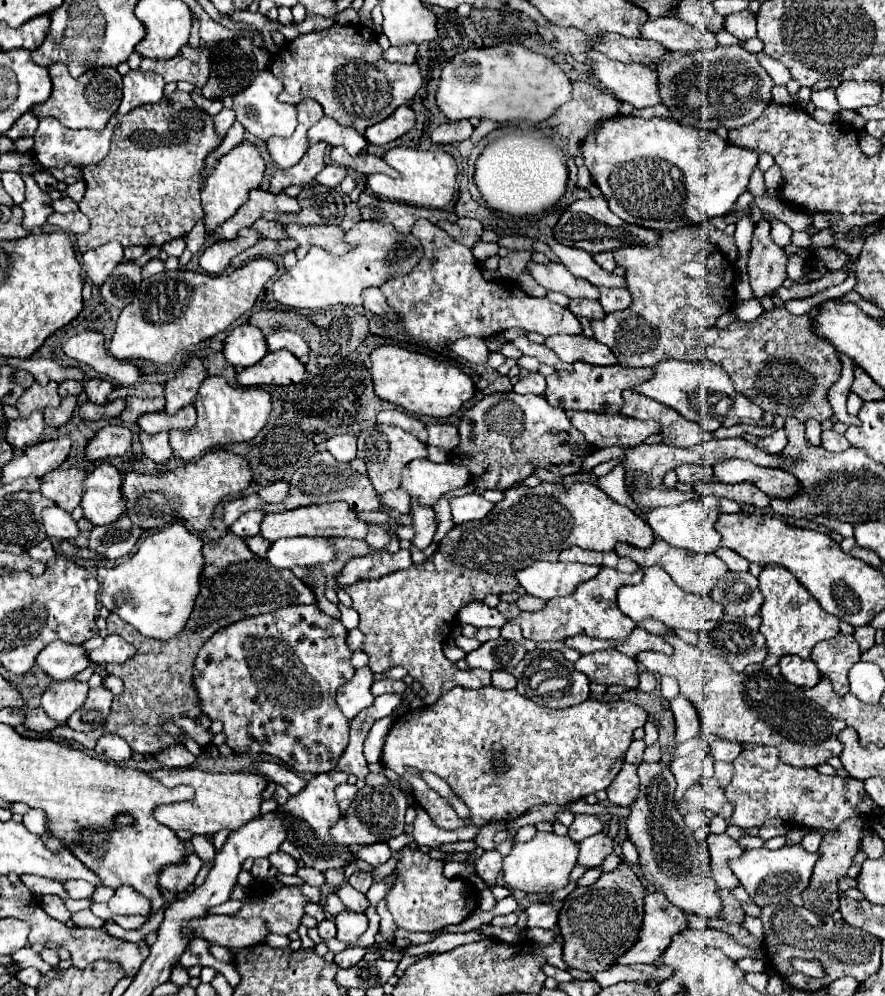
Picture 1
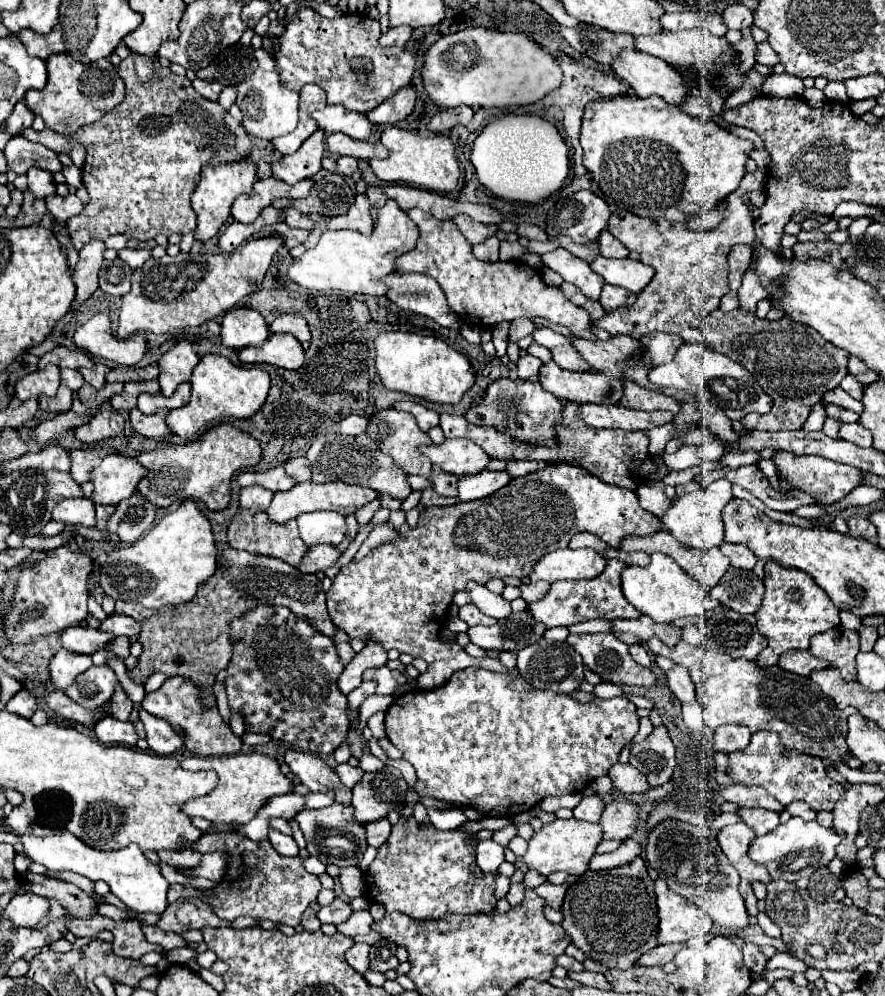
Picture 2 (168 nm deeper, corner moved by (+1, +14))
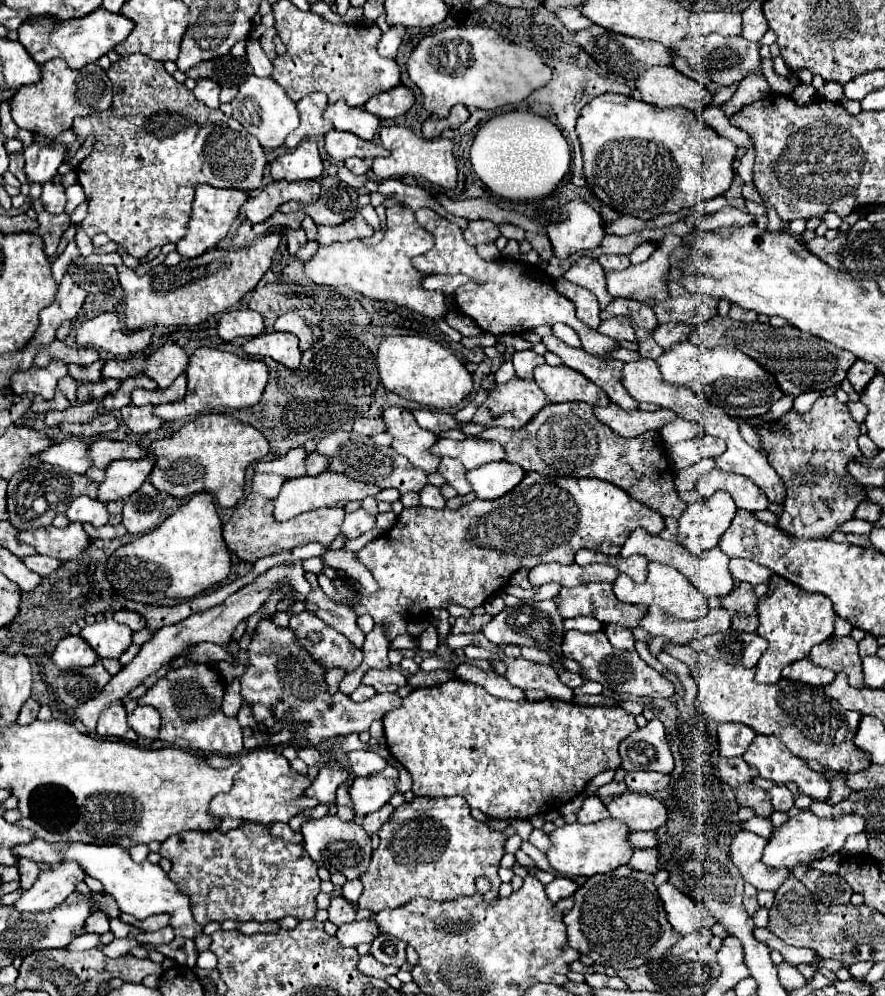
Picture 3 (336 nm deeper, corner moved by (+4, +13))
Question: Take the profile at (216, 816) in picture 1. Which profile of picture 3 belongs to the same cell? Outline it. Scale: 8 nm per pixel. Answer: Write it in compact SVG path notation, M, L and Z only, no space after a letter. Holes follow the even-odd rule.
M253 749L235 757L229 755L209 755L205 757L205 763L209 767L221 769L229 767L233 763L239 763L241 769L233 779L233 787L229 793L219 793L211 799L209 803L209 815L215 819L225 819L225 817L235 817L259 825L273 825L277 821L287 823L291 817L295 817L299 811L303 811L303 801L313 801L303 795L303 791L309 787L309 777L299 775L289 767L289 761L271 749Z

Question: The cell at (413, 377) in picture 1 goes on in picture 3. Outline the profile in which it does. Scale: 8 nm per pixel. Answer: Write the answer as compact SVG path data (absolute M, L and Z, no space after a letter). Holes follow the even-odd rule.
M391 335L385 337L377 353L377 369L387 391L393 391L405 399L417 401L427 407L455 407L459 405L473 389L471 373L465 365L441 343L427 337L415 335Z

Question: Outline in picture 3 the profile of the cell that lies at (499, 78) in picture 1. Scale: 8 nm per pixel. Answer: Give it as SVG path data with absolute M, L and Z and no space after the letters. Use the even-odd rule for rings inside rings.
M455 27L421 39L407 61L407 73L423 93L423 107L437 117L447 117L449 109L457 103L477 109L495 109L499 105L519 103L551 81L551 69L541 61L535 49L503 41L499 39L499 33L489 27Z

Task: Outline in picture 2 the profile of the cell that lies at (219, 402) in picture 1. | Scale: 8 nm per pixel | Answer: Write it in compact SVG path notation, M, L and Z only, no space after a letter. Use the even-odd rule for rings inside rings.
M206 354L196 364L192 378L190 378L190 386L192 386L190 402L182 408L168 410L168 414L166 414L168 428L174 434L178 434L180 438L188 438L188 440L198 438L208 428L218 424L212 420L222 420L228 416L250 418L252 414L256 414L268 396L270 376L260 366L242 368L242 366L232 364L228 358L224 358L220 354Z

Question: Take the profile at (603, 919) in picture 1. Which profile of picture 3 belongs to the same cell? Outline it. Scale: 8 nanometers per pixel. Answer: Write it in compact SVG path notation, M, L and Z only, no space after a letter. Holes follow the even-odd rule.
M627 865L589 877L573 893L573 901L573 909L563 915L569 945L605 967L613 967L617 971L641 967L665 955L665 951L681 937L665 919L663 903L653 885L653 875L635 871Z

